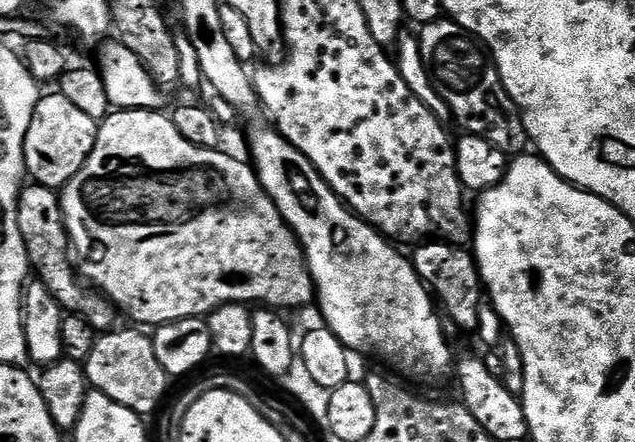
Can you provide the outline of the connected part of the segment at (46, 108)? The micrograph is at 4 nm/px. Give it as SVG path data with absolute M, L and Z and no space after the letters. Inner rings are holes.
M61 94L43 95L32 114L32 126L24 138L24 162L29 179L43 188L61 190L84 166L88 154L92 154L98 137L99 121L72 106Z

